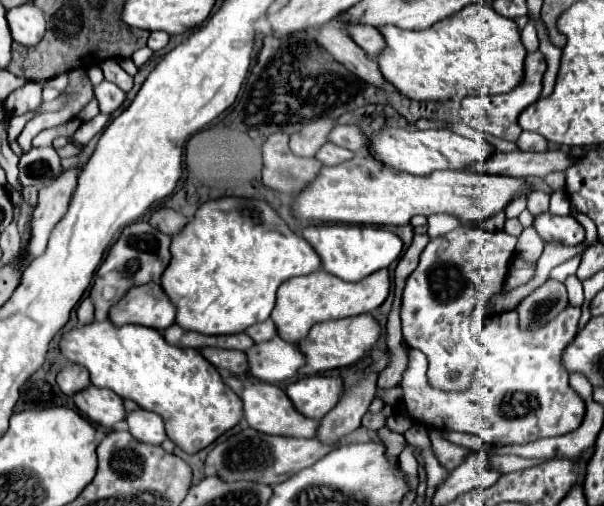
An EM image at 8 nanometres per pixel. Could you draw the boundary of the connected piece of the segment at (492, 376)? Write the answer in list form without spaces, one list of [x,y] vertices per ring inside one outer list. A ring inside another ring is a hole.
[[[490,298],[477,303],[473,307],[473,313],[465,315],[463,321],[459,323],[459,345],[467,353],[471,353],[477,363],[475,365],[477,375],[475,375],[471,387],[467,387],[463,391],[443,391],[443,389],[433,387],[427,379],[425,353],[421,353],[419,349],[409,349],[409,363],[407,363],[407,369],[399,383],[399,387],[403,389],[403,397],[401,397],[401,403],[405,407],[403,417],[417,421],[417,423],[431,425],[435,429],[443,429],[443,431],[447,429],[447,431],[475,433],[485,443],[503,443],[503,445],[529,443],[529,441],[535,441],[541,437],[555,437],[559,433],[569,433],[571,429],[575,429],[575,425],[579,425],[579,421],[583,421],[585,405],[583,405],[583,399],[579,397],[579,393],[569,385],[567,371],[561,367],[559,357],[579,329],[581,307],[567,305],[567,309],[563,313],[559,313],[559,317],[555,317],[555,321],[551,321],[551,325],[545,325],[543,329],[537,329],[535,333],[523,333],[515,325],[515,311],[501,311],[501,313],[487,316],[488,311],[485,304],[488,304]]]

